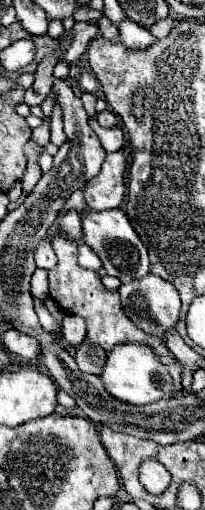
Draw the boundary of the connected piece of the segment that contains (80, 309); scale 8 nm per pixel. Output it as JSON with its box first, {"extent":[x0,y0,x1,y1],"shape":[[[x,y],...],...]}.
{"extent":[50,235,182,389],"shape":[[[54,235],[52,237],[54,251],[58,255],[58,265],[50,271],[50,297],[58,303],[58,307],[70,315],[80,315],[88,323],[88,341],[102,345],[106,351],[112,351],[114,345],[118,343],[150,343],[156,351],[162,363],[166,363],[176,389],[180,387],[180,375],[182,375],[182,365],[178,359],[172,355],[172,351],[166,347],[166,343],[154,335],[146,335],[142,329],[138,329],[124,313],[120,295],[118,291],[108,291],[102,285],[102,275],[90,269],[84,269],[78,265],[78,243],[70,241],[66,235]]]}

